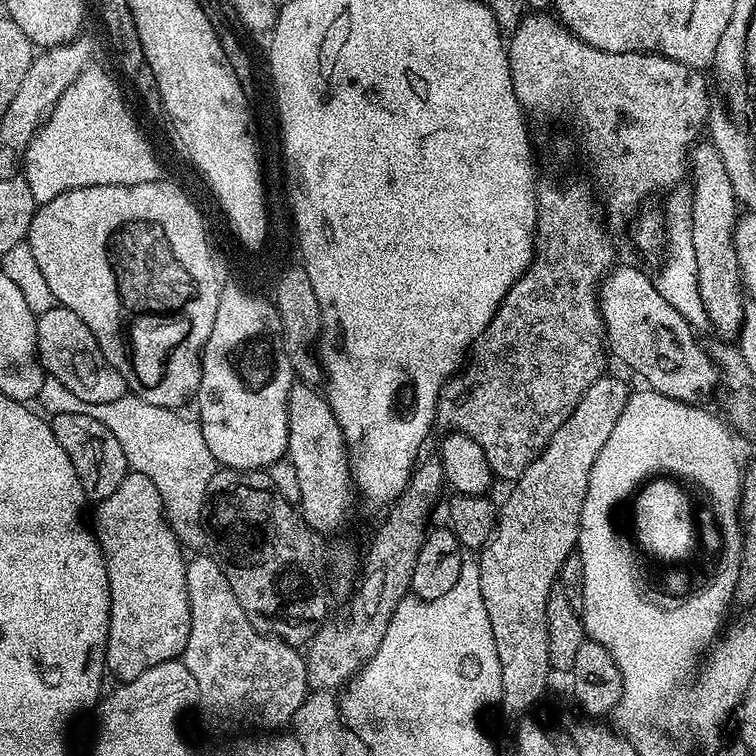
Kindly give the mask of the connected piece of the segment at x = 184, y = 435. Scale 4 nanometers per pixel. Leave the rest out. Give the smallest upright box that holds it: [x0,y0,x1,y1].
[38,375,218,550]

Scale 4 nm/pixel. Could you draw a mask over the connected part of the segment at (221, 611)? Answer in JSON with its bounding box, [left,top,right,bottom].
[182,555,310,734]

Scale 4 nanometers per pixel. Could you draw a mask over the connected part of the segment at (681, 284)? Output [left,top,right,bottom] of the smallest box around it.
[654,186,709,330]

